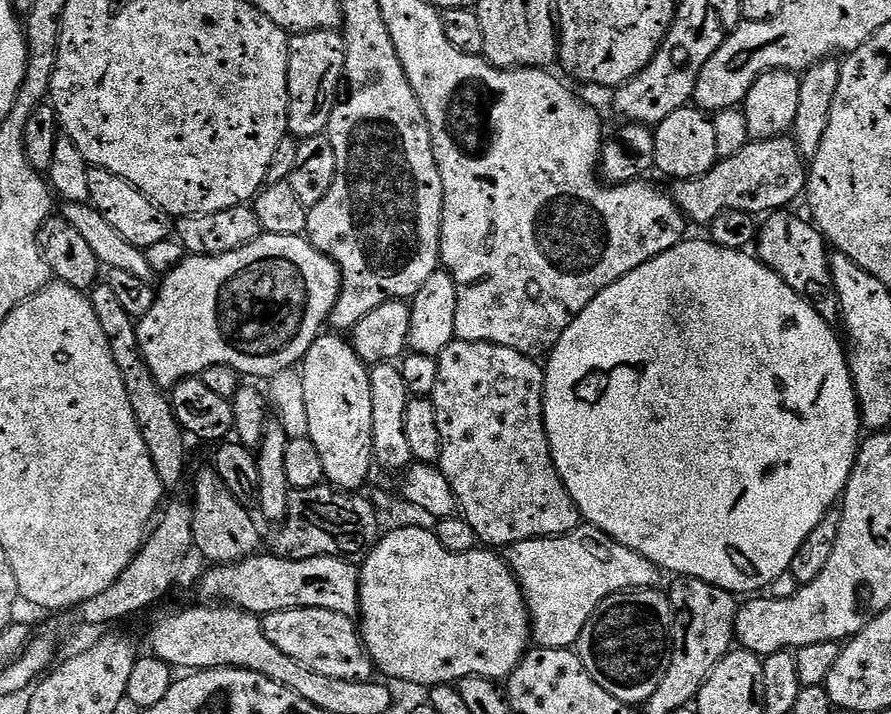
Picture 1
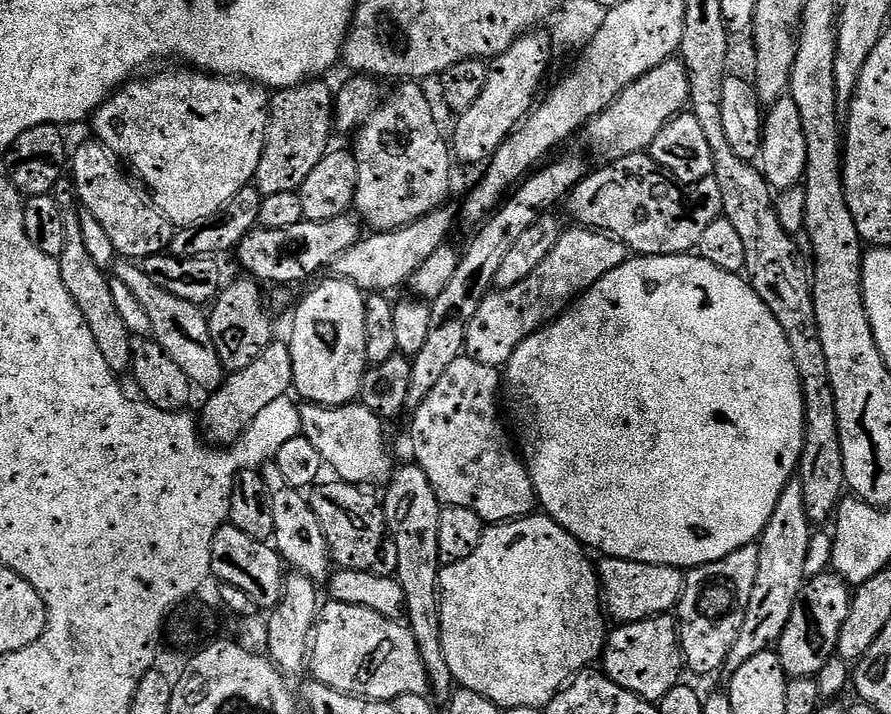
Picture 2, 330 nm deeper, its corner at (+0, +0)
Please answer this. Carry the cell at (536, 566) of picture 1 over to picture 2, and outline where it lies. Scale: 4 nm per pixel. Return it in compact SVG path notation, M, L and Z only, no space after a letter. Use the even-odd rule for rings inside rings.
M613 556L601 561L601 564L598 564L598 579L602 604L607 615L611 619L613 616L616 622L633 624L639 620L648 620L652 616L663 616L679 605L680 595L684 593L685 577L681 569L619 560Z

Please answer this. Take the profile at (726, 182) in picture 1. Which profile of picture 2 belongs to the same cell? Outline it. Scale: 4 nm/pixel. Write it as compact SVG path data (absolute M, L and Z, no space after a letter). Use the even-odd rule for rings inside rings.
M637 154L604 164L605 168L589 171L588 175L568 193L568 212L577 225L598 232L607 232L621 240L624 247L641 256L683 256L699 249L702 233L710 222L721 219L722 190L713 175L693 184L681 185L665 168L658 166L651 155Z

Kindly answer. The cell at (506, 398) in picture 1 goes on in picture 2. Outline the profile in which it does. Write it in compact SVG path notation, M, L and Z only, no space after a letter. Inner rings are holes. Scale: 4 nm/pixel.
M464 354L448 367L442 378L438 378L436 385L428 389L428 397L415 405L416 413L412 416L412 452L416 455L413 457L426 478L430 478L430 486L441 505L474 510L489 525L533 515L538 504L528 466L518 455L514 444L512 449L512 444L504 433L504 424L500 421L496 396L498 400L501 388L502 376L497 369L471 360Z

